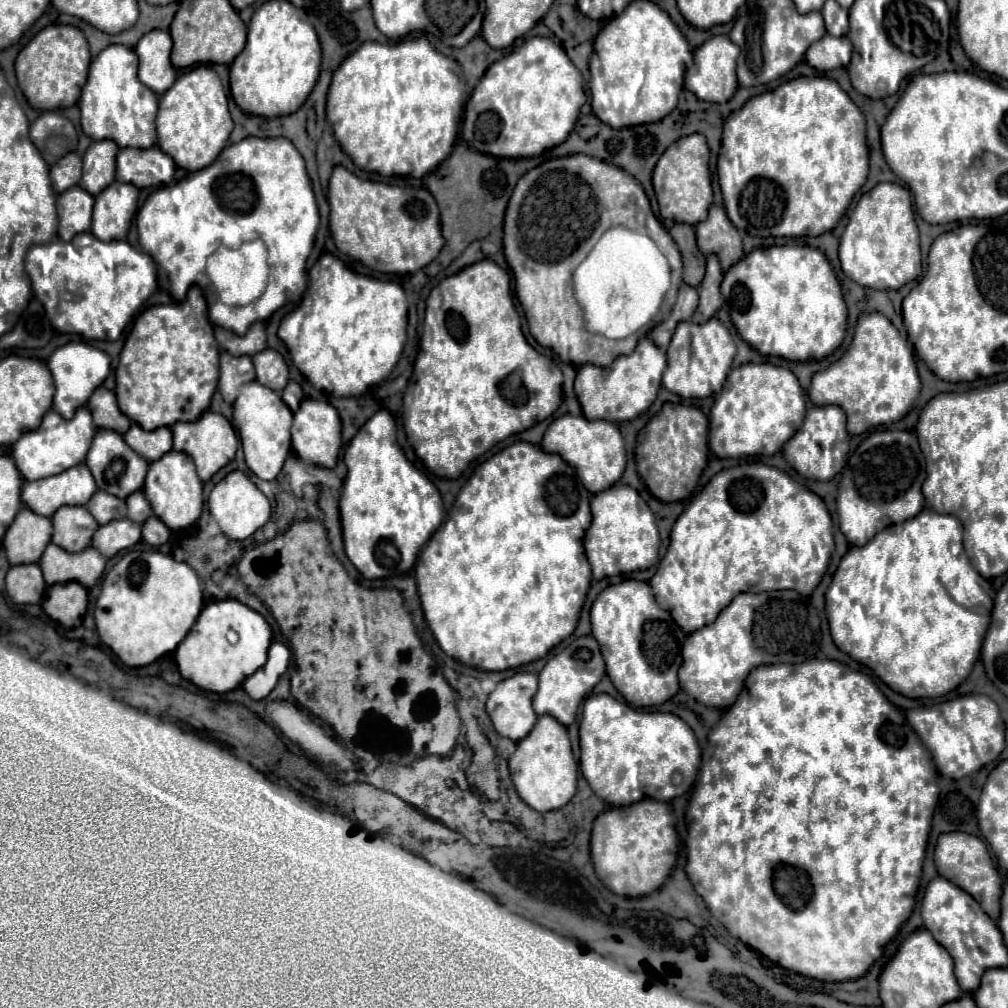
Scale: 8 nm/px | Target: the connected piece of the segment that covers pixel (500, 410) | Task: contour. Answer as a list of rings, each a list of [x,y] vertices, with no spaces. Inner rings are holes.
[[[482,259],[446,277],[428,295],[420,351],[404,393],[404,431],[432,473],[448,479],[460,477],[466,465],[494,443],[550,417],[562,398],[562,371],[526,341],[510,295],[510,277],[502,267]]]

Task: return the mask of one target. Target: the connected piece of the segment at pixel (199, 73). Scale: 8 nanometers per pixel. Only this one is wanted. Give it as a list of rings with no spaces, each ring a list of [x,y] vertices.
[[[198,65],[186,71],[166,93],[160,95],[156,131],[160,149],[168,153],[176,165],[188,171],[200,171],[216,161],[232,133],[232,119],[222,81],[212,67]]]

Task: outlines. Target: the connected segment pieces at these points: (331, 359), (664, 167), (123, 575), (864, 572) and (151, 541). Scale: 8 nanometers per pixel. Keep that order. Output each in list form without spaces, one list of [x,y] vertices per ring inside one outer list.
[[[324,253],[310,269],[310,283],[302,305],[282,319],[278,337],[286,343],[294,365],[318,391],[334,397],[356,397],[392,373],[406,341],[406,323],[408,299],[398,283],[358,275],[338,257]]]
[[[700,133],[678,139],[662,153],[662,157],[656,163],[652,183],[658,197],[660,215],[664,219],[674,219],[676,223],[688,223],[688,225],[696,225],[698,221],[706,219],[708,207],[712,203],[708,155],[710,155],[710,149],[706,145],[704,135]]]
[[[130,551],[106,573],[102,581],[102,593],[96,601],[94,619],[100,641],[108,645],[124,665],[142,667],[154,663],[158,657],[172,653],[178,647],[178,643],[194,625],[202,605],[202,583],[190,565],[178,563],[160,551]]]
[[[922,509],[916,517],[882,529],[866,545],[850,547],[848,553],[842,557],[842,561],[834,573],[834,579],[826,591],[826,615],[828,615],[830,635],[832,635],[832,639],[840,651],[848,653],[858,663],[870,667],[892,691],[896,691],[904,697],[910,697],[910,699],[946,695],[948,691],[956,689],[970,675],[970,671],[972,671],[972,667],[980,655],[980,647],[982,647],[982,641],[984,641],[984,635],[986,635],[986,629],[990,623],[992,599],[980,587],[978,577],[980,575],[972,567],[972,563],[970,563],[970,559],[962,547],[962,523],[954,515],[942,515],[942,513],[936,513],[934,509]]]
[[[148,517],[144,523],[142,523],[142,539],[148,543],[148,545],[164,545],[170,537],[170,529],[166,525],[162,525],[162,521],[158,521],[158,517]]]

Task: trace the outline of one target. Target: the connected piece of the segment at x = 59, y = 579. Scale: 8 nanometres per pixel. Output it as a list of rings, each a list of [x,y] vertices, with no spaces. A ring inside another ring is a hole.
[[[50,543],[40,559],[40,569],[46,577],[46,585],[78,581],[84,587],[92,587],[106,567],[106,559],[94,547],[82,553],[66,553],[58,545]]]

